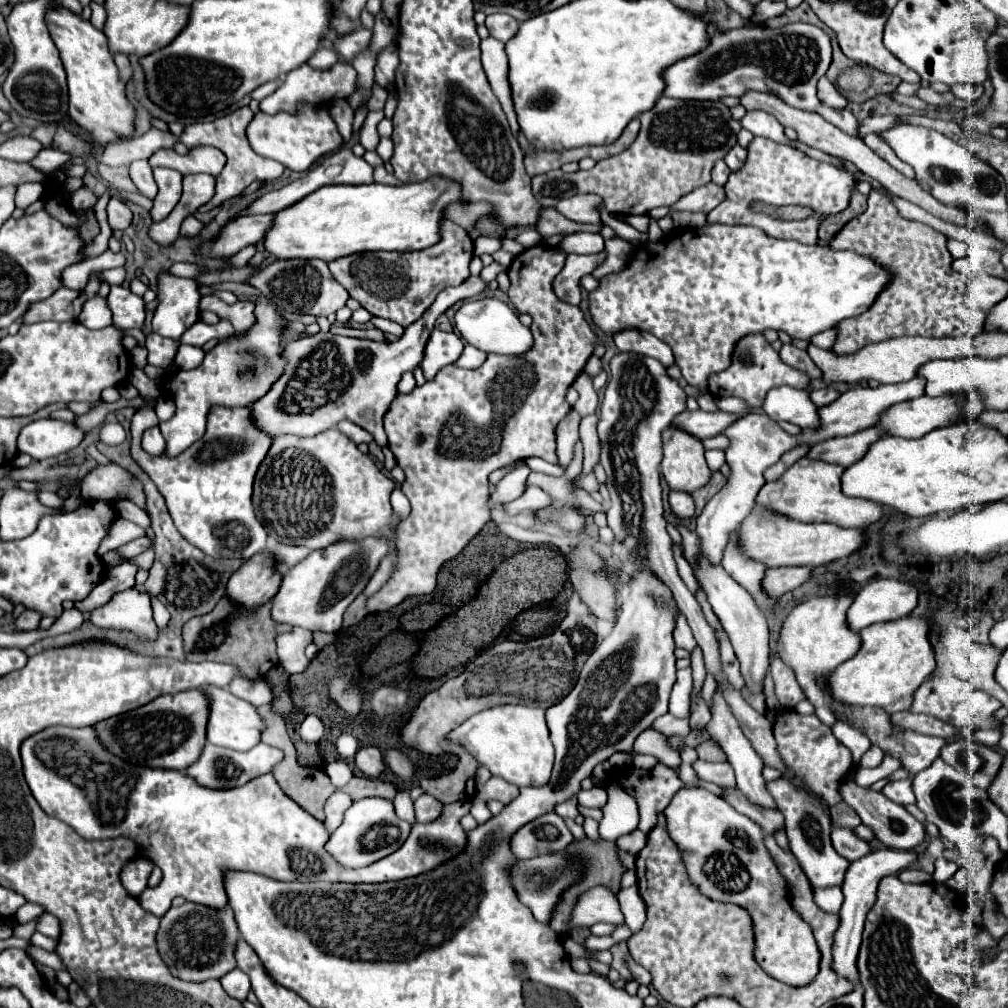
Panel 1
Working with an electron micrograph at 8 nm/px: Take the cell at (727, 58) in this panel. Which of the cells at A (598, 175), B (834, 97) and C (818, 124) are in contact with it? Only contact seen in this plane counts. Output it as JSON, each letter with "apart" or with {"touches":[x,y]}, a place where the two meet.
{"A":{"touches":[689,99]},"B":{"touches":[820,101]},"C":{"touches":[802,110]}}

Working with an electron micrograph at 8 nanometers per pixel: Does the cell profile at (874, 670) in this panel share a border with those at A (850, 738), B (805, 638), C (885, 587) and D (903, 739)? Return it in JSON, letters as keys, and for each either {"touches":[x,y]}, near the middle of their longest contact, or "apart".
{"A":"apart","B":{"touches":[847,658]},"C":{"touches":[884,622]},"D":{"touches":[863,707]}}

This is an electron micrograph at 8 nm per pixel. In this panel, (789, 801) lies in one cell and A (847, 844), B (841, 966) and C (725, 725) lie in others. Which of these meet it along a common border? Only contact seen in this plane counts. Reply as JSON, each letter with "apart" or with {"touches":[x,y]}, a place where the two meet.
{"A":{"touches":[834,847]},"B":{"touches":[844,873]},"C":{"touches":[771,795]}}

